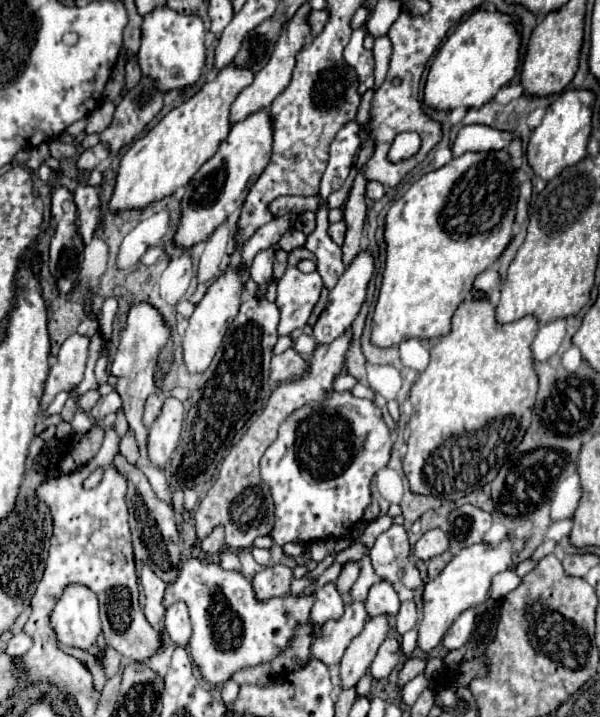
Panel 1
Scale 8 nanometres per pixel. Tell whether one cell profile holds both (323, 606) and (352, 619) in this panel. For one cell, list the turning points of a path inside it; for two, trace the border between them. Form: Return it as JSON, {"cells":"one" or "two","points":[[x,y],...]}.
{"cells":"two","points":[[312,637],[319,636],[323,624],[326,624],[329,620],[332,619],[339,619],[344,614],[344,609]]}

